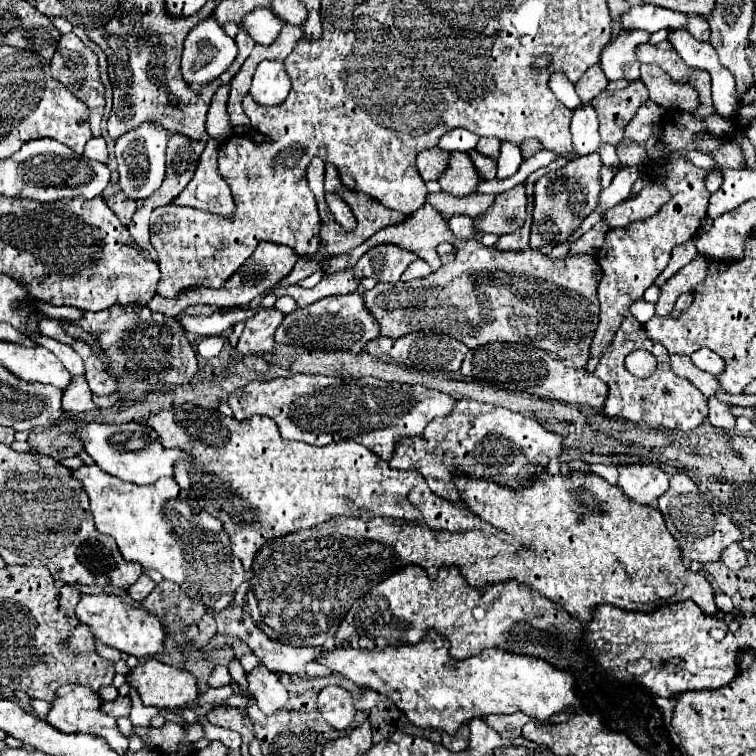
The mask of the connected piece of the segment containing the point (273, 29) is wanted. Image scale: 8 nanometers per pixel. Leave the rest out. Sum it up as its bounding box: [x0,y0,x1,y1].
[241,8,283,45]

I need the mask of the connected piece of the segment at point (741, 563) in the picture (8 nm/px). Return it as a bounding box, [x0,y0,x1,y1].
[721,543,747,569]

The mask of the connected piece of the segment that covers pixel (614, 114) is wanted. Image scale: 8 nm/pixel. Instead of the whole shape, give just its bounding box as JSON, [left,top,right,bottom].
[595,81,649,145]

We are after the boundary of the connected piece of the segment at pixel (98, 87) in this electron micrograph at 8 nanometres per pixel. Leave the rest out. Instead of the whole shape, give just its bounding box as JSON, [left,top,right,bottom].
[51,33,105,137]

